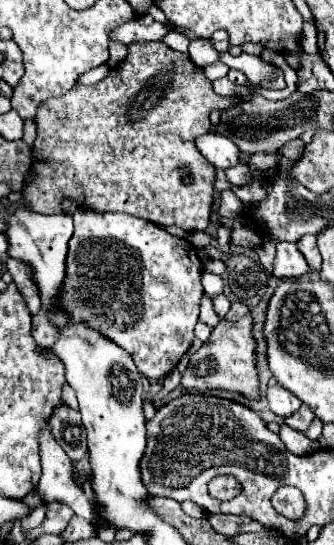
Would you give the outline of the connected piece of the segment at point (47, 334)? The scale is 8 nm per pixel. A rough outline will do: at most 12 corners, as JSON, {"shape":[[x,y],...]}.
{"shape":[[33,316],[33,338],[39,346],[51,348],[57,330],[45,316]]}

